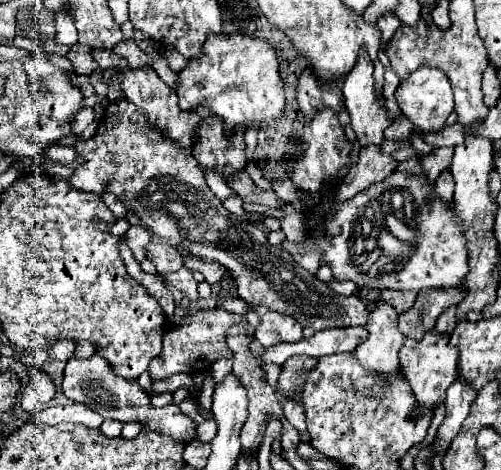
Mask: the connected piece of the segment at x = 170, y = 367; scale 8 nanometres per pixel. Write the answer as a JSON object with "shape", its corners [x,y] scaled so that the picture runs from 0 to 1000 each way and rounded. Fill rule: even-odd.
{"shape":[[[449,657],[393,662],[393,666],[361,679],[357,691],[345,691],[333,700],[333,709],[325,717],[325,747],[317,751],[317,760],[309,760],[309,768],[301,768],[297,798],[309,811],[325,811],[353,794],[385,798],[397,789],[413,789],[413,781],[441,760],[457,764],[465,755],[461,743],[453,738],[453,704],[461,700],[461,691],[493,691],[493,679],[481,670],[457,666]]]}

